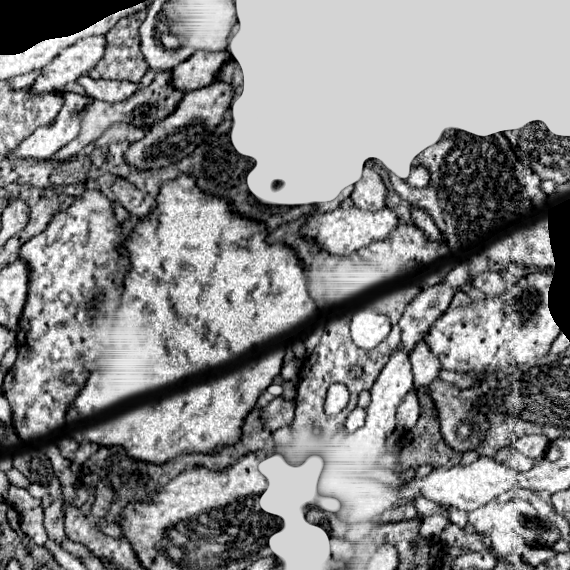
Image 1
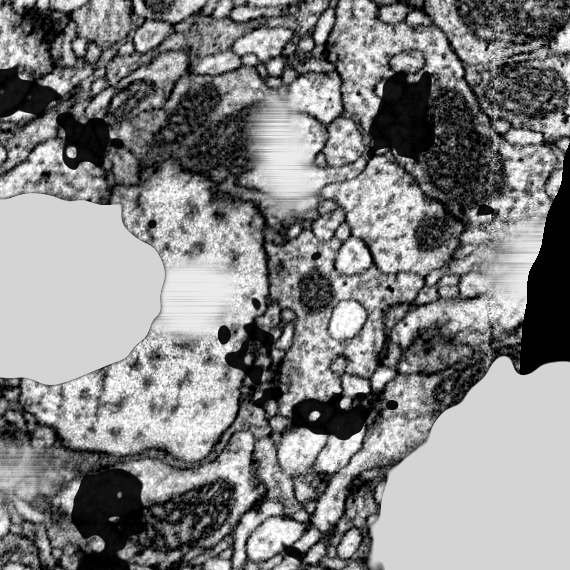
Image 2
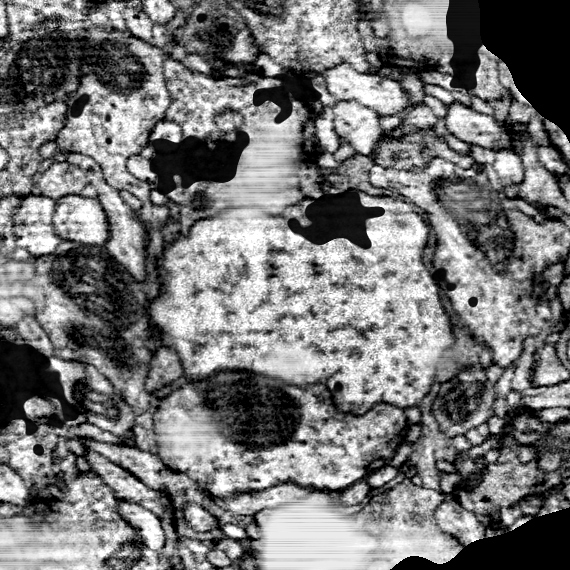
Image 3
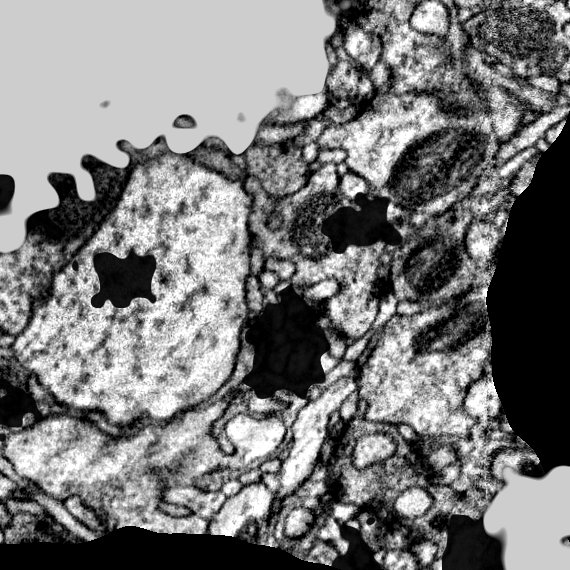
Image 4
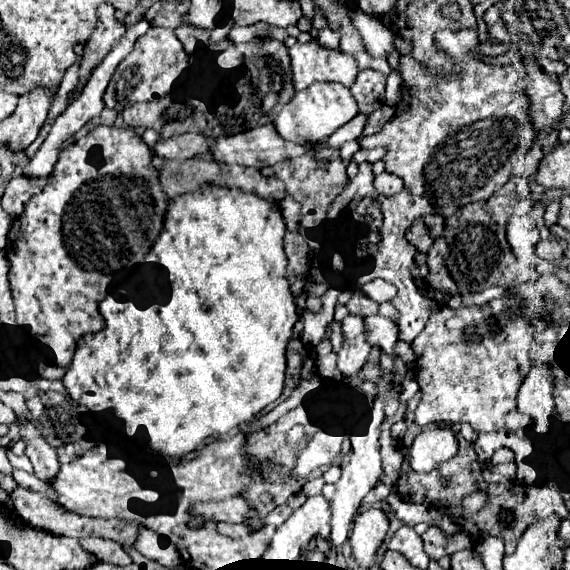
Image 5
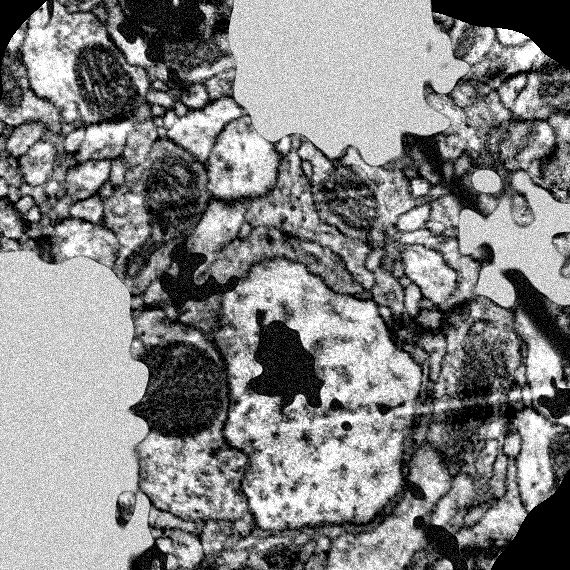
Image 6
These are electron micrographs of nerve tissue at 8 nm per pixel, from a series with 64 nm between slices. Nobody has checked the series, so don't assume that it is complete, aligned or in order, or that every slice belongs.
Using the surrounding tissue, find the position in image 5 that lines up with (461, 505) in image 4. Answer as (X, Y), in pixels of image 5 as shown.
(526, 496)

